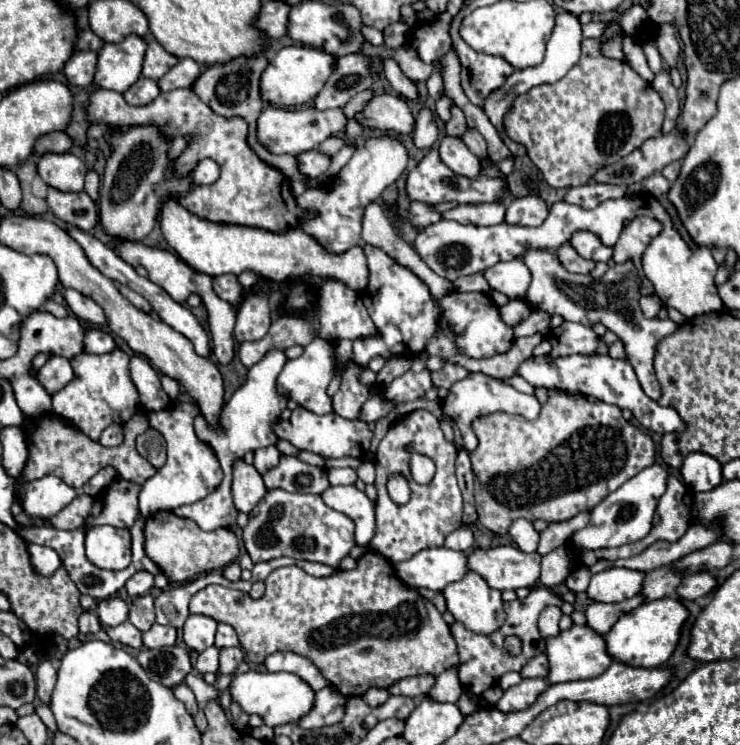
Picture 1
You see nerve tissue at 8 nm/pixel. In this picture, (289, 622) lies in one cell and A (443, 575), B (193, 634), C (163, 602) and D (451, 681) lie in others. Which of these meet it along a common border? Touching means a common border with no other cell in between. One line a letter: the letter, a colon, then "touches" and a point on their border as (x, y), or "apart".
A: touches (400, 579)
B: touches (206, 616)
C: touches (203, 588)
D: touches (446, 669)

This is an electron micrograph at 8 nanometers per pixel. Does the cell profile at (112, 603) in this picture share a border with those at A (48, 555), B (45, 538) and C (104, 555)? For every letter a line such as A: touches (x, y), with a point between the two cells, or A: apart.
A: apart
B: touches (106, 598)
C: apart

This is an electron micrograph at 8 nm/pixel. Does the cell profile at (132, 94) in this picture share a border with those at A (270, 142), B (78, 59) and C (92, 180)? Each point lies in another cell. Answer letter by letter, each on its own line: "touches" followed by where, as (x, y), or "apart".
A: apart
B: apart
C: apart

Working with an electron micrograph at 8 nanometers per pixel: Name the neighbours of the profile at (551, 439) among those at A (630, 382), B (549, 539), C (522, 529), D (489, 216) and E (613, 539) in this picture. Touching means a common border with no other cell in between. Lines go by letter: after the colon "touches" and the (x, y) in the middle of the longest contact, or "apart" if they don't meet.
A: touches (586, 396)
B: touches (569, 518)
C: touches (516, 519)
D: apart
E: touches (620, 486)

